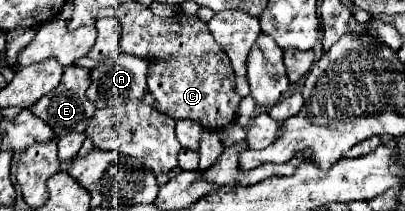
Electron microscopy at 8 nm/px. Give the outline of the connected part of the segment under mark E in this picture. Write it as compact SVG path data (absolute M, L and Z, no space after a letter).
M64 67L64 75L62 81L56 89L52 89L50 93L46 93L42 99L38 99L32 105L32 113L40 119L44 119L58 137L64 137L68 133L84 133L96 107L90 105L88 97L86 97L86 89L90 87L90 71L84 67Z

